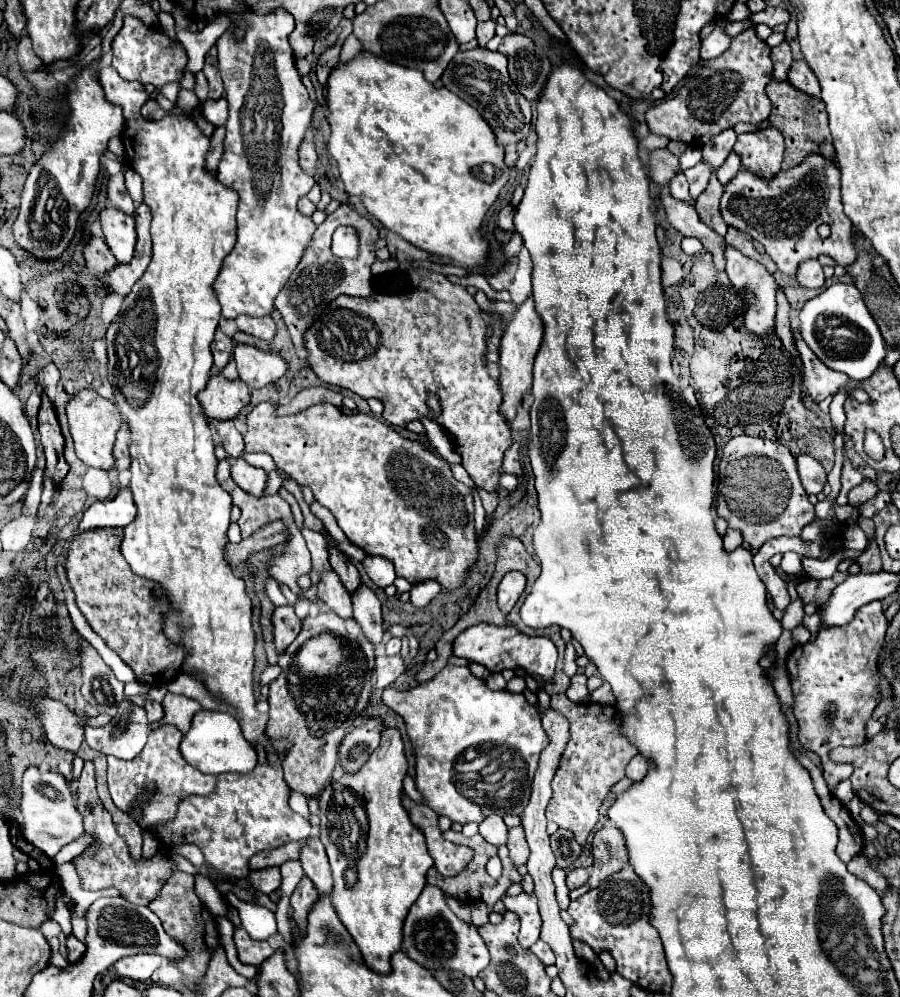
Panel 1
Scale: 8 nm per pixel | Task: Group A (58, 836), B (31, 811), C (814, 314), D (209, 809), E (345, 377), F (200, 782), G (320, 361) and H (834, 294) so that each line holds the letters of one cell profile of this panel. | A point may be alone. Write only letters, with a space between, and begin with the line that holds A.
A B
C H
D
E G
F

